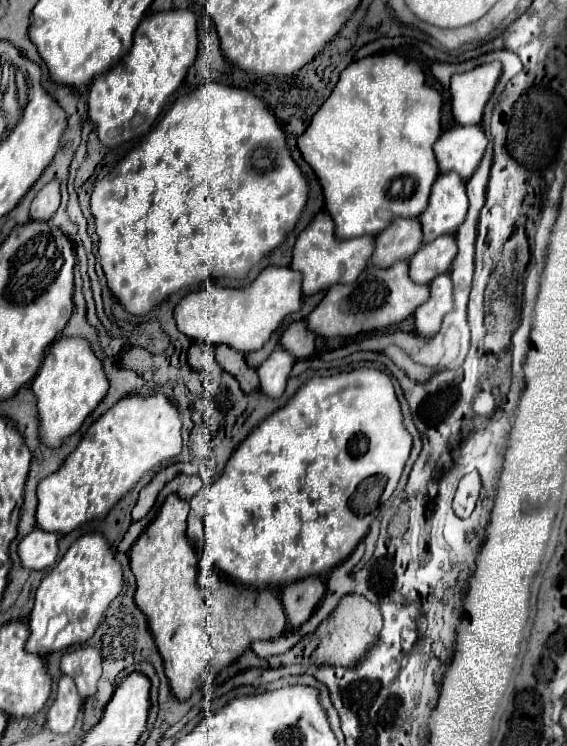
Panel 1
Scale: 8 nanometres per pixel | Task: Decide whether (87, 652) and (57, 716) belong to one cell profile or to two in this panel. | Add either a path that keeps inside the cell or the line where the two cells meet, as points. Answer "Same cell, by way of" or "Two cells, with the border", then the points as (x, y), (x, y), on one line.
Two cells, with the border (60, 674), (66, 674), (72, 677), (74, 683), (76, 684), (78, 693), (80, 694), (80, 697), (82, 697), (83, 700)

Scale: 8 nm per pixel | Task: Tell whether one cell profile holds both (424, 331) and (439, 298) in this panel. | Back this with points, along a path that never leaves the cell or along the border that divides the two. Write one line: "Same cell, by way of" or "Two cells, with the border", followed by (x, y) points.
Same cell, by way of (433, 320)

